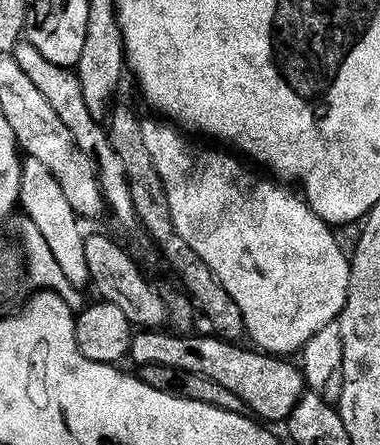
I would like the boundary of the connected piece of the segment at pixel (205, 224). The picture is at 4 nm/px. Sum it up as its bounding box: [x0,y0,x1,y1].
[141,118,351,358]

